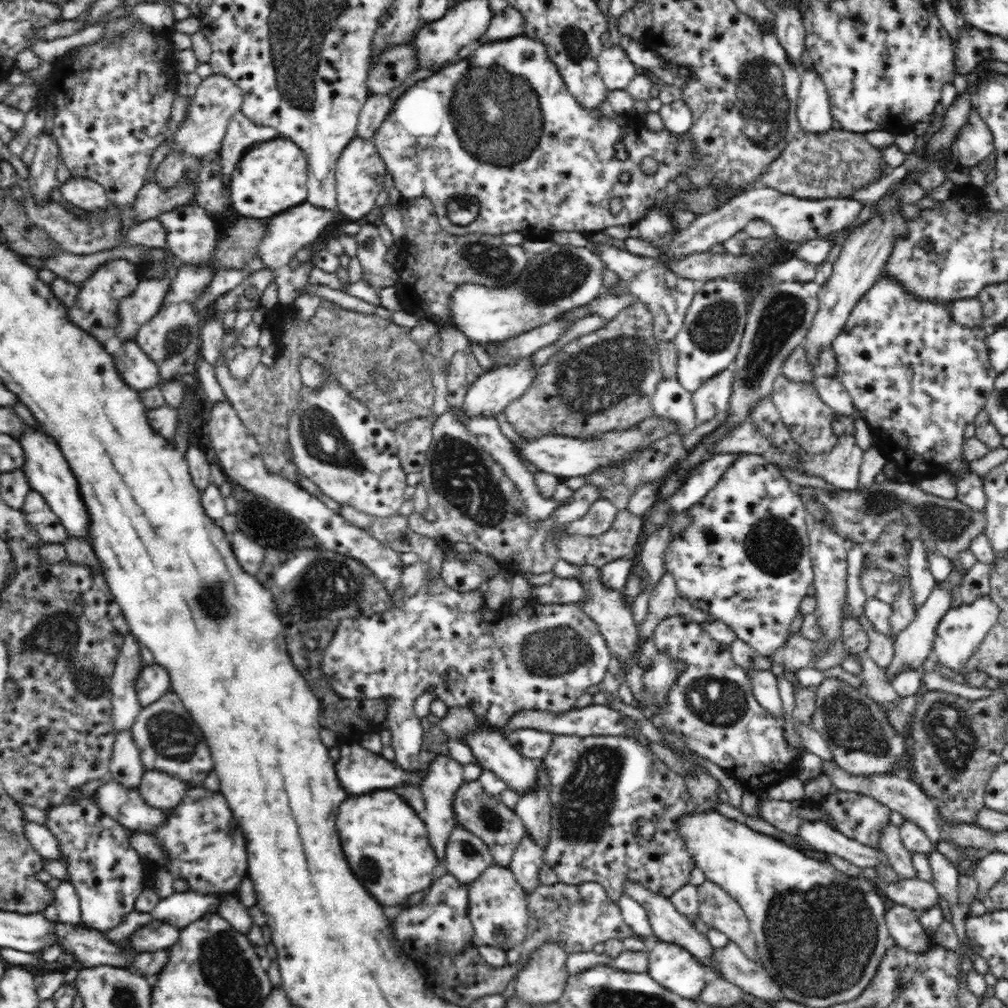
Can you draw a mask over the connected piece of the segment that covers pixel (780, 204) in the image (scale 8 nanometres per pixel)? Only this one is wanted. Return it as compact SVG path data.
M757 186L751 190L728 199L724 205L698 215L690 225L680 230L673 237L670 244L662 248L667 259L678 260L695 252L708 251L715 244L722 244L740 232L754 218L761 218L769 222L778 237L790 242L804 242L806 240L822 238L827 234L834 234L840 230L852 227L862 210L860 201L848 198L805 199L784 194L776 189Z

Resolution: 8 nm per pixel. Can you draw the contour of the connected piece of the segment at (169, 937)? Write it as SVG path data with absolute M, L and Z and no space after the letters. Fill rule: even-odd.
M152 920L128 937L128 946L134 954L156 952L178 943L181 929L164 921Z

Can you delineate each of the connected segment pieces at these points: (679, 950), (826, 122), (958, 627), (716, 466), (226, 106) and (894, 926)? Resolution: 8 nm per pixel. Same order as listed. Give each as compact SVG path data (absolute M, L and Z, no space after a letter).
M656 939L647 951L649 961L647 974L663 988L682 999L698 1000L706 986L718 977L718 974L703 966L690 952L679 945Z
M813 68L801 71L796 113L802 135L824 134L832 129L833 117L828 91L822 77Z
M989 594L976 598L972 604L962 605L958 608L950 608L946 616L938 621L935 628L935 637L933 640L934 658L940 666L946 666L948 670L960 673L960 670L966 666L972 654L978 650L978 644L984 640L984 637L995 625L994 620L999 615L999 609L994 605Z
M718 453L706 458L702 465L689 473L681 490L671 497L669 508L676 513L684 512L700 502L717 486L726 470L740 458L740 455L740 453Z
M212 73L202 79L196 93L190 98L188 115L182 125L178 125L178 131L174 134L174 140L170 147L170 153L182 153L196 158L204 157L221 149L221 142L225 138L228 124L236 116L236 112L242 108L243 92L232 79L220 73Z
M894 902L885 910L885 921L893 940L901 948L912 953L921 953L930 948L931 936L922 927L918 911L904 903Z

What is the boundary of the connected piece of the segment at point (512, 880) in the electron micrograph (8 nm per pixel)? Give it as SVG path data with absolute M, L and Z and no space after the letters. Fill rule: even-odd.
M494 864L485 868L484 872L470 883L468 902L467 913L473 926L472 944L493 946L508 952L514 945L524 942L526 923L530 921L527 894L509 867Z

